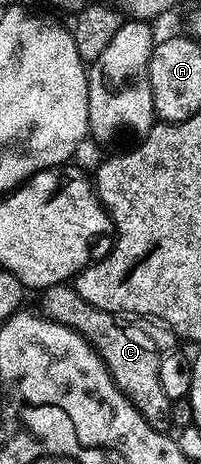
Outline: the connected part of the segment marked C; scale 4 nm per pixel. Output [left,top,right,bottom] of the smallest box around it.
[38,285,171,428]

